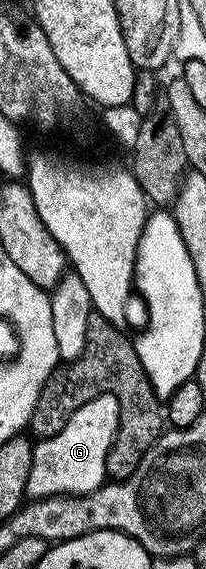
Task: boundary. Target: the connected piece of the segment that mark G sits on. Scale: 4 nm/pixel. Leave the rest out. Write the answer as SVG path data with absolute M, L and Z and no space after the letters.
M113 394L91 400L54 438L46 438L34 449L28 497L33 500L54 496L80 496L100 490L110 477L108 456L121 428L121 405Z

